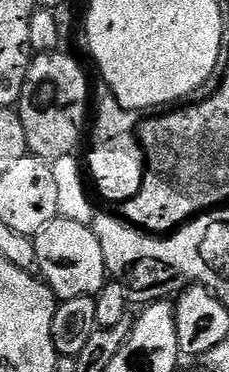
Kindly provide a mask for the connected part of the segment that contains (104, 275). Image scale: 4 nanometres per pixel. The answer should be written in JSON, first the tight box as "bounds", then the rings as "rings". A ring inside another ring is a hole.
{"bounds":[35,216,110,301],"rings":[[[57,216],[41,233],[35,234],[36,267],[44,284],[52,288],[60,301],[79,297],[96,297],[101,293],[110,274],[102,255],[102,243],[94,235],[91,225],[74,223]]]}

